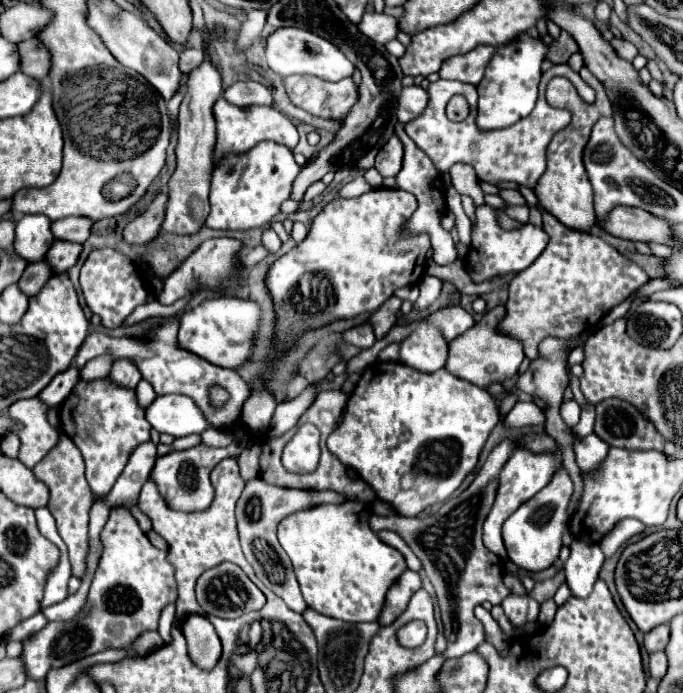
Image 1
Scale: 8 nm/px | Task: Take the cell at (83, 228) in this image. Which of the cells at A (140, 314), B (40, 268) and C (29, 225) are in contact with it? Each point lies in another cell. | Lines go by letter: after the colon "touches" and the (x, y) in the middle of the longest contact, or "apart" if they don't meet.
A: apart
B: apart
C: touches (51, 231)

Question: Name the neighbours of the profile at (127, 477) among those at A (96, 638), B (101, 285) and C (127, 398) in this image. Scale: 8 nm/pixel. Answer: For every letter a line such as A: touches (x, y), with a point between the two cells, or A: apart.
A: touches (120, 508)
B: apart
C: touches (123, 469)

